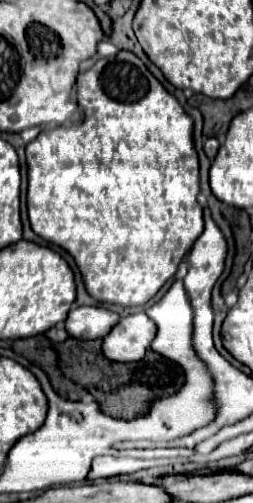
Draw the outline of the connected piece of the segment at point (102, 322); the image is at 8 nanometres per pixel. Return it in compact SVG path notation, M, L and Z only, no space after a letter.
M77 306L65 318L65 328L69 336L77 340L95 340L107 336L107 332L117 324L117 314L95 306Z

